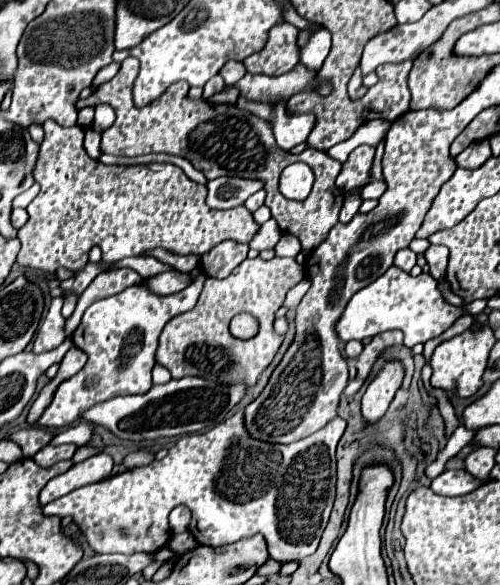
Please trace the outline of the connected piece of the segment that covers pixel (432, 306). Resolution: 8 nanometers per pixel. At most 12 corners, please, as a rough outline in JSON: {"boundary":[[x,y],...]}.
{"boundary":[[391,265],[351,297],[343,341],[389,329],[411,349],[439,337],[463,309],[429,273]]}

